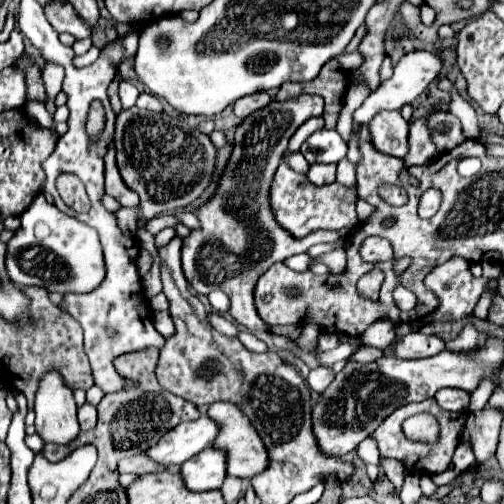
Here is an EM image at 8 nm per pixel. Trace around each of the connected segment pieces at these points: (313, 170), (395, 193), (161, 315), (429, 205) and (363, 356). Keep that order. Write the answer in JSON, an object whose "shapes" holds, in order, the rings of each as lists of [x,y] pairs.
{"shapes":[[[[315,163],[309,168],[307,178],[317,186],[331,184],[331,182],[335,182],[335,170],[337,170],[335,164]]],[[[389,186],[389,188],[381,188],[381,198],[389,200],[389,204],[405,204],[407,194],[401,186]]],[[[155,312],[155,316],[153,316],[153,324],[155,324],[155,328],[157,328],[165,338],[169,338],[169,336],[175,332],[175,328],[173,328],[173,320],[171,320],[169,312]]],[[[429,188],[421,194],[419,198],[419,216],[421,218],[431,218],[441,204],[441,192],[437,188]]],[[[361,348],[357,354],[353,354],[351,362],[371,362],[371,360],[377,360],[383,352],[377,352],[377,348]]]]}

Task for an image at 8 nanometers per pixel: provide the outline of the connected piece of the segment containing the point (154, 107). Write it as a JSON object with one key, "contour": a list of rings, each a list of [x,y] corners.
{"contour":[[[143,92],[143,94],[139,96],[137,106],[139,106],[139,108],[145,108],[145,110],[151,110],[151,112],[161,112],[161,102],[159,102],[155,96],[147,94],[147,92]]]}

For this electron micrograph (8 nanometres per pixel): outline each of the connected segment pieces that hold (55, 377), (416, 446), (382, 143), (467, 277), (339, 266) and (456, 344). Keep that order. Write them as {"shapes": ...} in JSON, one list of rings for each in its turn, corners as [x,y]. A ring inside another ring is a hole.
{"shapes":[[[[57,372],[43,376],[35,396],[35,428],[45,444],[65,446],[79,436],[77,406],[73,392]]],[[[428,398],[425,402],[413,402],[405,404],[405,406],[401,406],[401,408],[397,408],[393,414],[389,414],[389,416],[375,428],[373,434],[369,434],[369,438],[373,438],[373,440],[377,442],[377,448],[379,448],[381,458],[395,458],[395,460],[403,462],[405,468],[411,470],[411,472],[425,472],[425,470],[429,470],[429,472],[437,472],[437,474],[439,474],[439,472],[447,470],[447,466],[451,464],[451,456],[453,456],[453,452],[455,452],[455,448],[457,448],[457,444],[459,444],[459,428],[461,428],[461,424],[465,422],[465,418],[467,418],[467,414],[445,412],[445,410],[440,408],[439,404],[437,404],[435,398]],[[417,412],[429,412],[431,416],[437,418],[440,432],[439,440],[437,440],[437,443],[434,445],[413,442],[413,440],[409,440],[409,438],[405,436],[405,432],[401,432],[401,424],[403,424],[409,416],[413,416],[413,414],[417,414]]],[[[379,112],[371,122],[369,130],[373,146],[389,156],[403,158],[409,150],[409,122],[401,114]]],[[[455,256],[443,266],[437,266],[427,278],[427,288],[431,288],[439,298],[439,308],[433,312],[435,320],[461,320],[467,318],[479,296],[489,284],[487,278],[473,278],[467,260]]],[[[339,248],[339,250],[333,250],[333,252],[329,252],[329,254],[323,254],[323,256],[319,256],[317,258],[319,262],[325,262],[329,268],[333,268],[333,272],[335,274],[343,274],[345,270],[345,252]]],[[[467,322],[463,326],[463,330],[459,332],[459,336],[453,342],[447,342],[447,350],[465,352],[465,350],[477,348],[477,344],[481,344],[481,334],[475,330],[475,326],[471,322]]]]}

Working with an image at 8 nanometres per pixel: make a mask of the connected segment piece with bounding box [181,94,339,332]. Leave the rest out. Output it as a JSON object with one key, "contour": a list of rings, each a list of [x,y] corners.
{"contour":[[[295,96],[285,102],[273,100],[269,106],[247,116],[233,136],[233,150],[223,174],[217,180],[213,196],[197,208],[195,216],[201,228],[191,230],[183,238],[181,262],[187,282],[197,294],[221,290],[231,300],[233,318],[251,332],[271,332],[273,326],[265,324],[255,308],[255,284],[263,272],[275,262],[287,260],[295,254],[307,252],[319,242],[337,242],[337,232],[319,230],[317,236],[295,238],[279,226],[271,208],[271,182],[277,166],[287,152],[287,142],[295,130],[309,118],[321,116],[324,111],[321,96]]]}

